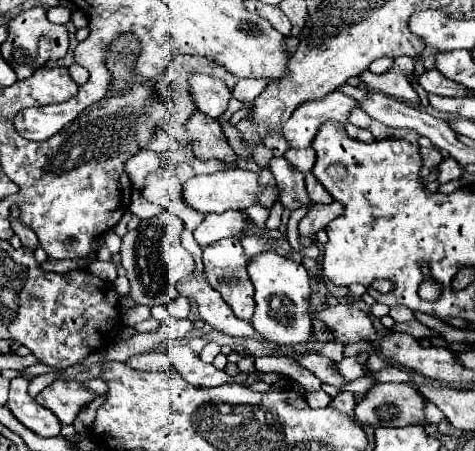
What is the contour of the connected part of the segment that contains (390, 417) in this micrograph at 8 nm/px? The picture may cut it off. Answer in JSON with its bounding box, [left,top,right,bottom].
[354,384,426,426]

